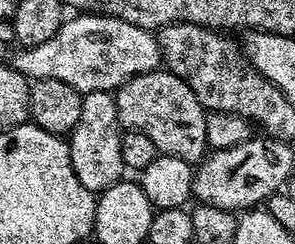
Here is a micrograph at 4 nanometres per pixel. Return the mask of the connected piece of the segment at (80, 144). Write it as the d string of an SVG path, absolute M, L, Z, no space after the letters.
M88 91L83 94L80 105L80 121L71 129L68 136L72 169L76 169L76 178L84 189L101 193L112 185L123 182L128 169L124 165L124 157L120 153L123 126L118 122L116 101L108 91Z

